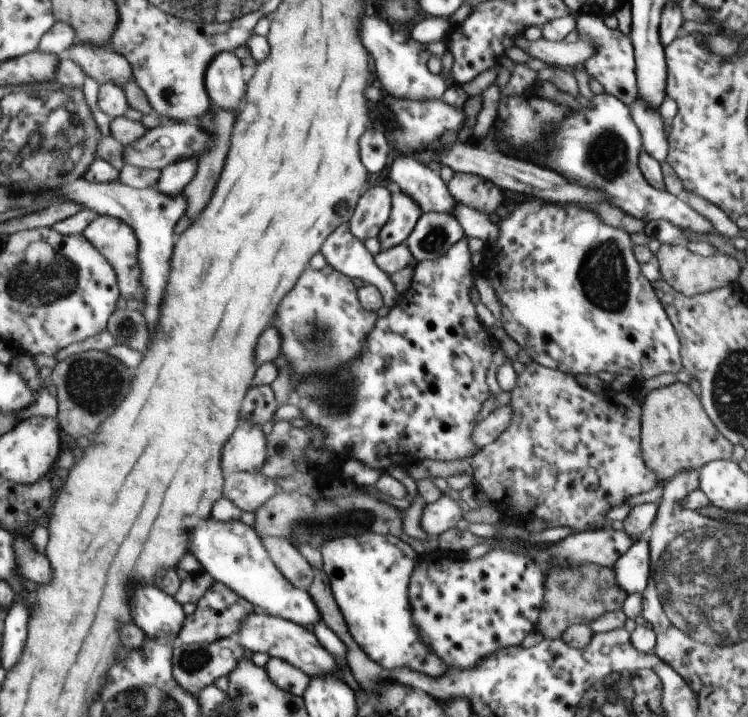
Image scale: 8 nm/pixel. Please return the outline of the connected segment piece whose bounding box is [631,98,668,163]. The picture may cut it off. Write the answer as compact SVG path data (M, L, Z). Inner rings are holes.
M636 98L631 108L631 116L640 130L643 143L647 143L646 153L658 163L663 162L668 151L668 140L659 113L648 109L641 99Z

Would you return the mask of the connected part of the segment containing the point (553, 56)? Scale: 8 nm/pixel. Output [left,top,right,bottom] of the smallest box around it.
[525,37,594,70]

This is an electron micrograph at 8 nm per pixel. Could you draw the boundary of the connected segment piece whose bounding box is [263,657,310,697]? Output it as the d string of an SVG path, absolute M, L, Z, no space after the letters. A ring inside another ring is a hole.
M269 657L263 669L276 687L296 697L302 696L310 681L306 674L277 657Z

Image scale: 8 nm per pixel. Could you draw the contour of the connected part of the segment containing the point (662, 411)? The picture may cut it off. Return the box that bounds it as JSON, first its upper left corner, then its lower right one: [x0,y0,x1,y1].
[643,383,731,482]

